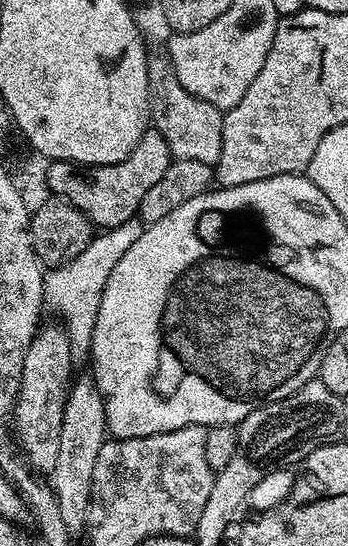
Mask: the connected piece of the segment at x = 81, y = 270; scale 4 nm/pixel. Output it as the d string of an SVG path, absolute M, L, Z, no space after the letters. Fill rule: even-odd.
M134 219L127 223L119 223L119 227L114 229L98 232L92 243L83 247L79 255L75 255L75 259L71 259L66 265L50 268L44 274L44 304L48 312L50 309L62 317L60 320L71 343L71 359L74 366L81 367L84 361L86 364L90 360L91 335L95 335L95 315L99 315L99 302L103 300L103 287L107 287L107 275L115 271L115 263L119 263L119 259L123 259L124 253L131 248L131 243L139 239L142 228L142 222Z

